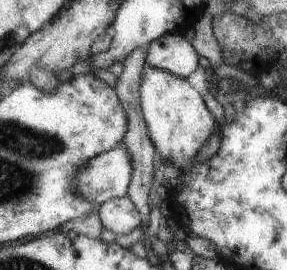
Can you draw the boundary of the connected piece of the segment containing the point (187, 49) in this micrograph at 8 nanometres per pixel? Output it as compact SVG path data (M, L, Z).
M168 32L162 38L155 39L147 47L147 63L157 69L165 69L178 77L189 77L199 67L202 56L179 32Z

